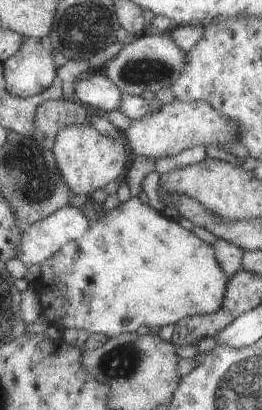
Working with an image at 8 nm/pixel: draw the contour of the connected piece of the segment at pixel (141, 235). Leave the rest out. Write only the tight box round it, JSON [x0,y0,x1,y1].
[32,195,230,339]

